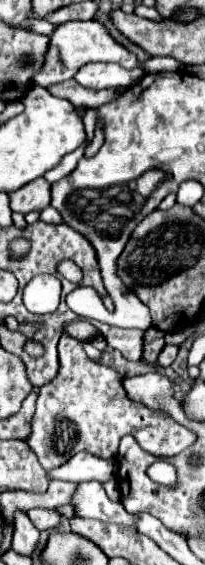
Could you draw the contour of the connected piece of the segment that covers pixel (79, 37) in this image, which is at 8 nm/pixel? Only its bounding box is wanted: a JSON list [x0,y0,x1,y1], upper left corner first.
[34,20,180,88]

